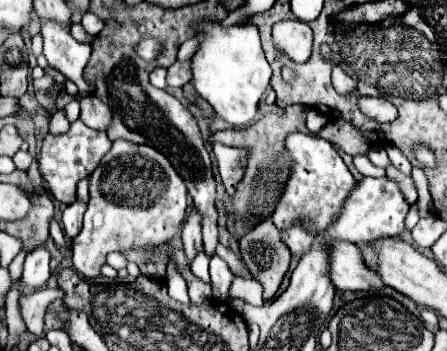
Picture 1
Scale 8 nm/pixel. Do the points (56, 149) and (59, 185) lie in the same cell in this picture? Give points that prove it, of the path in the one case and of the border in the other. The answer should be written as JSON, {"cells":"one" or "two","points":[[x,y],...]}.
{"cells":"one","points":[[70,166]]}

